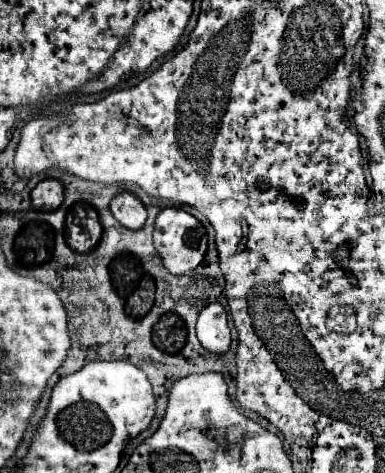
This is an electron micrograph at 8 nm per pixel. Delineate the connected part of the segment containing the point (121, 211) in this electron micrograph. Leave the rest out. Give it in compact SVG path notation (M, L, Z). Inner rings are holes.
M120 192L110 202L112 216L130 230L140 230L146 222L146 208L144 204L130 192Z

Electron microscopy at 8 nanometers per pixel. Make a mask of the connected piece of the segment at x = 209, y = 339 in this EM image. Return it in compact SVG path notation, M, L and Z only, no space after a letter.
M220 302L208 304L196 322L198 340L206 350L216 354L225 353L231 344L231 332L226 320L226 310Z

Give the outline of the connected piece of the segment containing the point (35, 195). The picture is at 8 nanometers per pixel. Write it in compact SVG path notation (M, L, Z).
M46 178L32 190L32 204L38 210L56 210L62 204L64 186L60 180Z

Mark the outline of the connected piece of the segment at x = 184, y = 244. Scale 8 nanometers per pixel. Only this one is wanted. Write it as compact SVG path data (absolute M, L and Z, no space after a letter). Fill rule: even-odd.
M164 208L158 218L156 218L156 228L154 228L154 246L160 252L166 270L170 270L172 274L184 274L194 270L208 248L208 236L206 236L206 228L200 224L200 220L196 220L192 214L178 210L178 208Z

